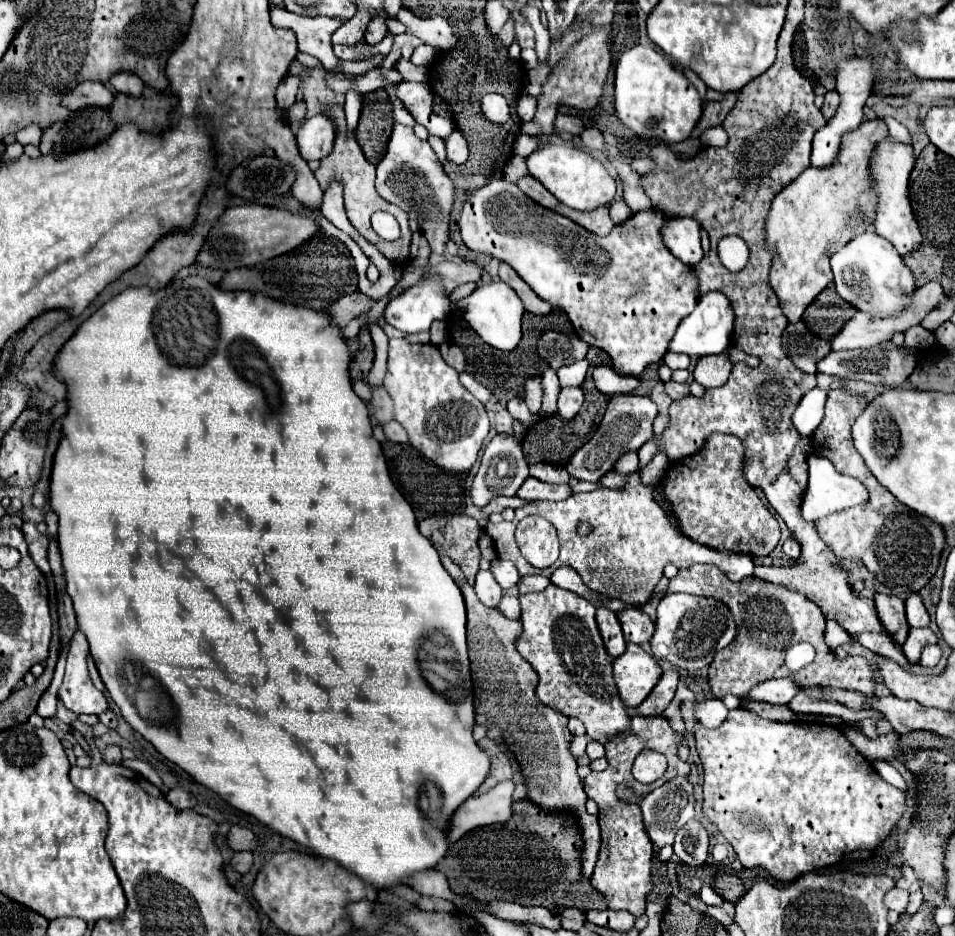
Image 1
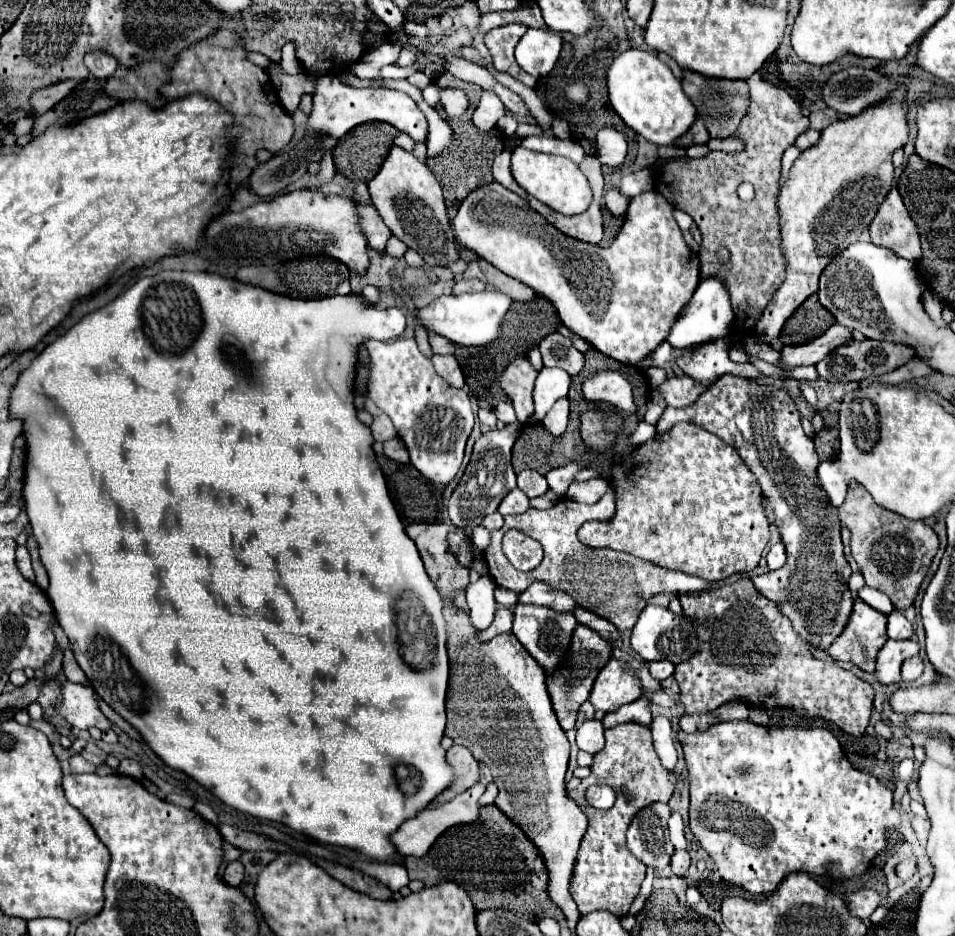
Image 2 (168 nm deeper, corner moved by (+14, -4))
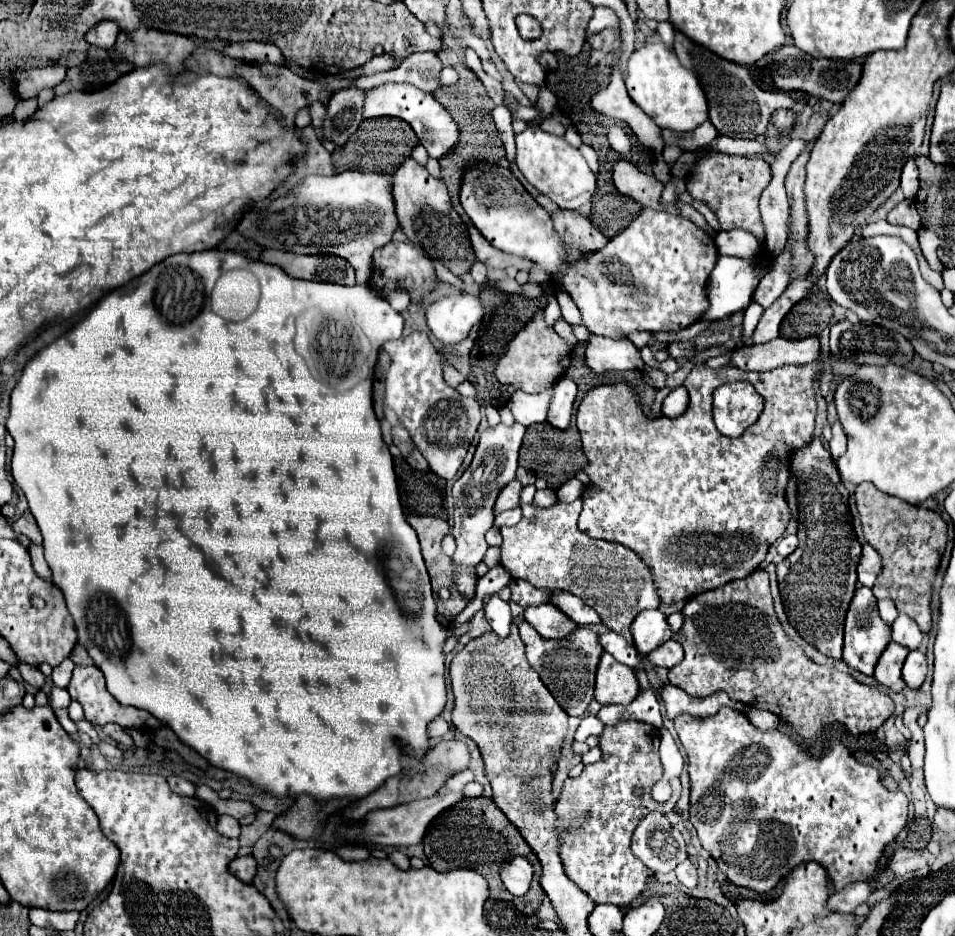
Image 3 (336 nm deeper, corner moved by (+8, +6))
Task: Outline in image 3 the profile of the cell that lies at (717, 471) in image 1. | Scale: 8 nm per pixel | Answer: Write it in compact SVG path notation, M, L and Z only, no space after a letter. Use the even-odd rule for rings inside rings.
M823 355L817 357L815 361L807 363L807 365L783 365L783 367L777 367L777 369L771 369L771 371L763 371L763 373L753 373L753 371L741 371L737 367L719 367L719 369L709 369L705 365L695 365L691 369L691 373L687 375L685 379L685 389L689 393L689 407L687 411L677 417L677 419L667 419L667 417L655 417L655 419L649 419L645 417L643 409L639 409L639 397L637 397L637 387L633 383L613 383L613 385L599 385L599 387L593 387L581 401L579 405L579 411L577 411L577 429L579 429L579 435L581 435L581 443L583 443L583 453L587 457L587 465L583 467L583 471L589 475L589 485L585 487L585 491L581 493L581 499L583 499L583 511L579 515L579 531L587 533L589 537L593 539L607 539L607 541L613 541L613 543L619 543L619 545L625 545L627 549L633 549L643 561L645 565L651 569L653 573L653 581L655 581L655 587L657 587L657 593L659 593L659 599L661 603L665 605L671 605L671 603L677 603L677 601L683 601L687 597L693 597L693 595L699 595L699 593L705 593L705 591L711 591L711 589L717 589L719 585L723 583L731 583L735 579L743 579L747 577L751 571L755 571L765 555L767 555L767 549L785 533L787 525L789 525L789 519L791 519L791 511L789 511L789 505L787 505L787 499L785 499L785 489L787 489L787 483L789 483L789 461L791 461L791 455L801 449L801 447L807 447L807 443L811 443L813 439L813 431L815 431L815 413L817 413L817 403L815 403L815 379L821 377L823 373L827 373L827 369L831 367L833 363L833 357L831 355ZM731 381L749 381L757 391L759 395L763 395L765 399L765 409L763 413L759 415L757 423L753 423L741 437L737 439L731 439L731 437L725 437L717 431L715 427L715 421L713 421L713 391L725 383L731 383ZM691 535L713 535L717 537L715 543L707 543L705 547L699 547L699 551L695 555L683 555L685 553L685 547L687 547L687 537Z

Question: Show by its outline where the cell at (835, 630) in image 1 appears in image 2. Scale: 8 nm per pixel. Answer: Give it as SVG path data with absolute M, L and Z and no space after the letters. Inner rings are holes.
M857 597L843 635L825 651L837 661L849 661L863 671L875 671L877 653L887 639L887 615Z

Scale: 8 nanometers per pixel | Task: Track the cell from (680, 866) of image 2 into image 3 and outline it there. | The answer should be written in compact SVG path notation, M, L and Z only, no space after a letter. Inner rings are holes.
M689 859L679 863L675 873L677 873L677 879L679 879L681 885L685 885L685 887L695 887L697 885L697 867Z

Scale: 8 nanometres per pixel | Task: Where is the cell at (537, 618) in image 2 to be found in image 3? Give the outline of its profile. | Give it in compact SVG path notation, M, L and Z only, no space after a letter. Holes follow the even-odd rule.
M551 603L525 609L525 621L545 639L563 639L575 631L575 623Z

